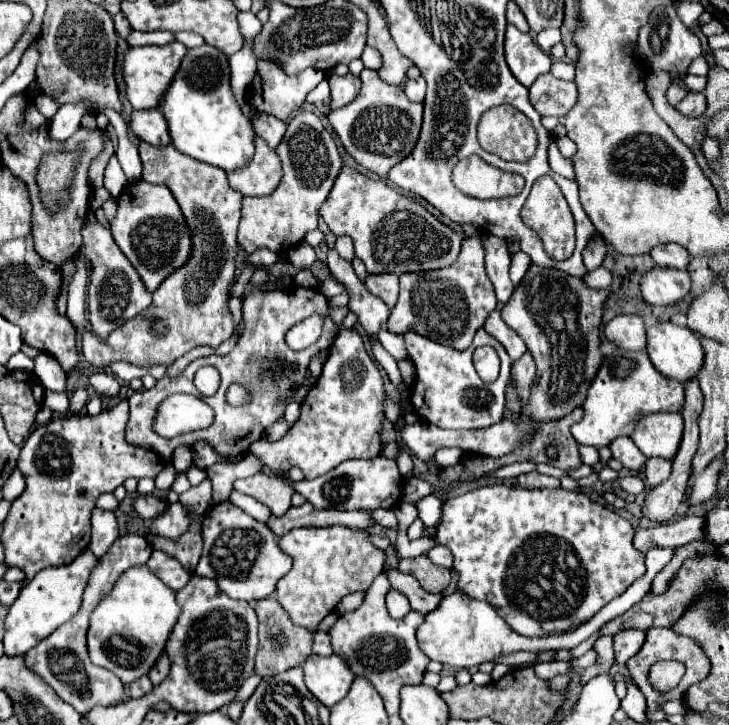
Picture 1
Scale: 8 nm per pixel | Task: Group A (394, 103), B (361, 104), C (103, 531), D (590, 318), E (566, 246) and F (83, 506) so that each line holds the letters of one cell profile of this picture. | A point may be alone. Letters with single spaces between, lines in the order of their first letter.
A B
C
D
E
F

